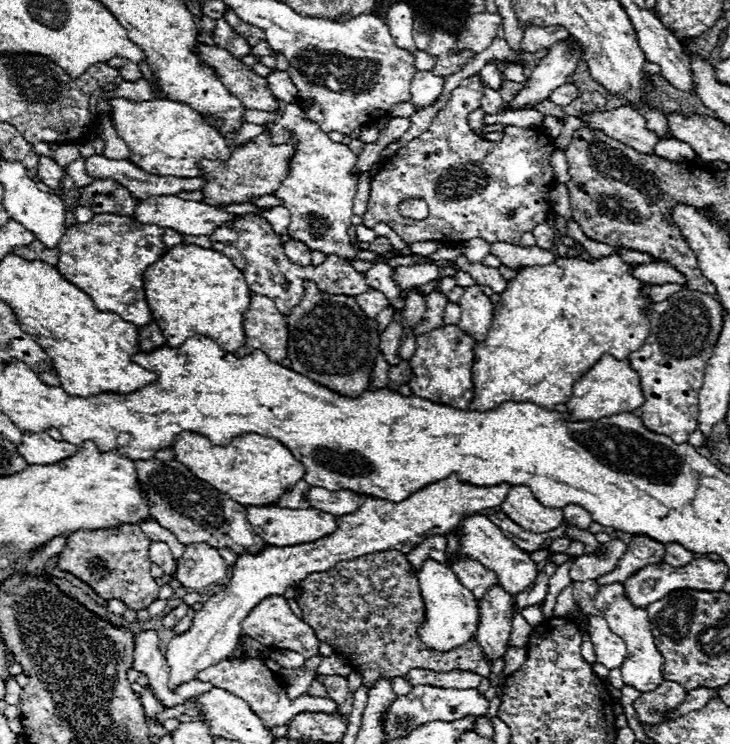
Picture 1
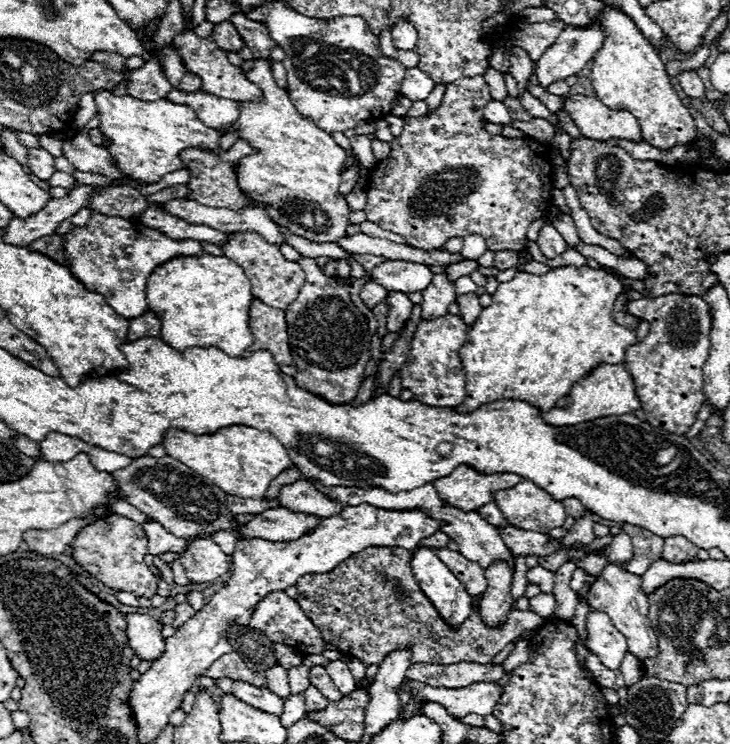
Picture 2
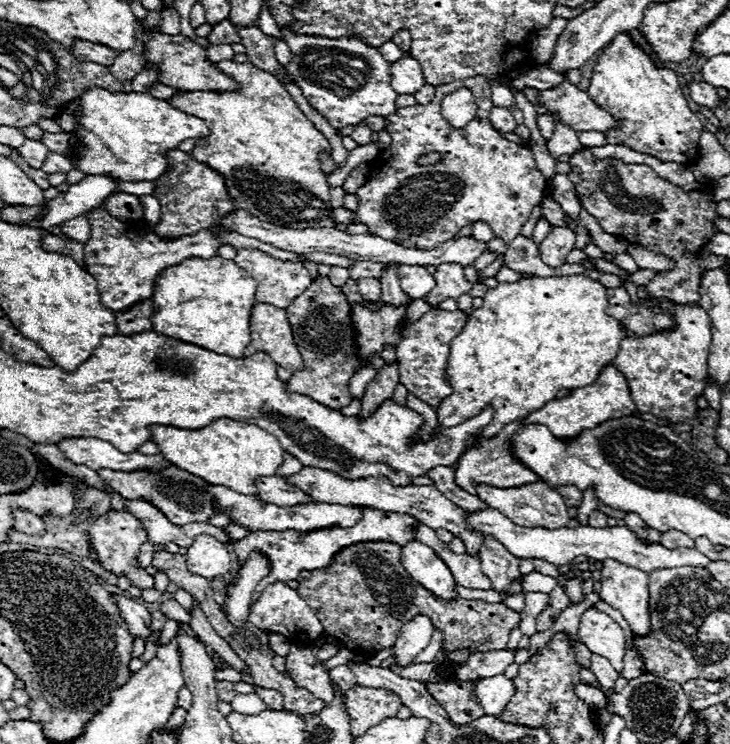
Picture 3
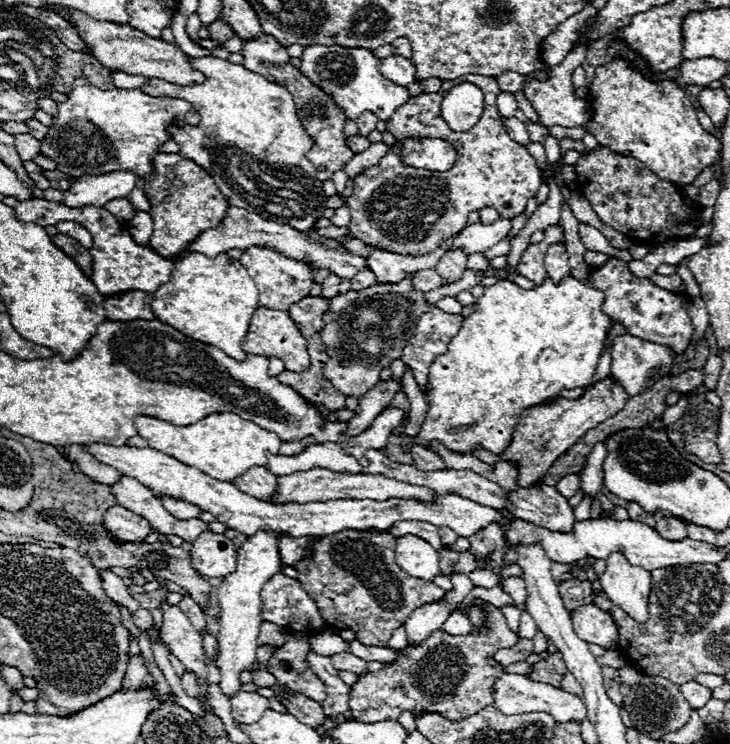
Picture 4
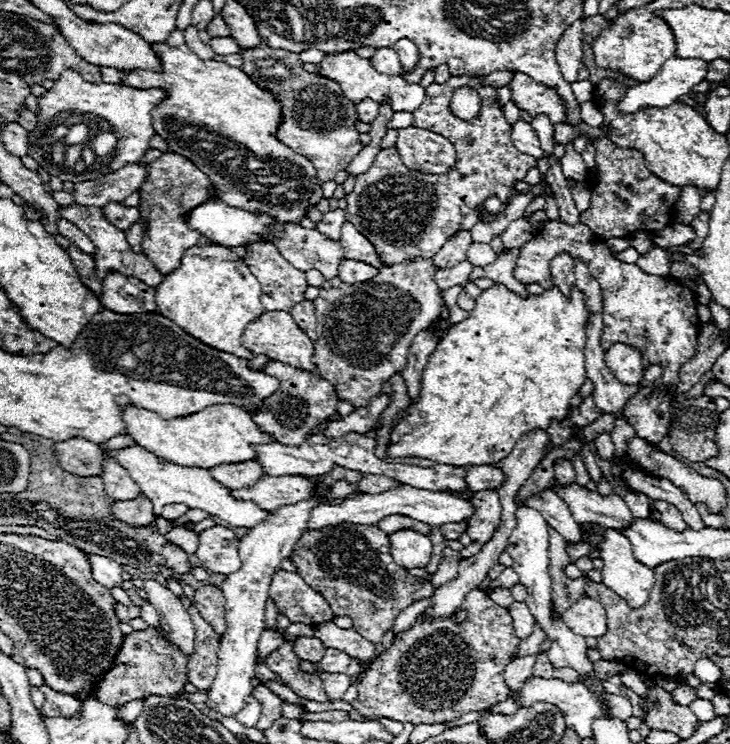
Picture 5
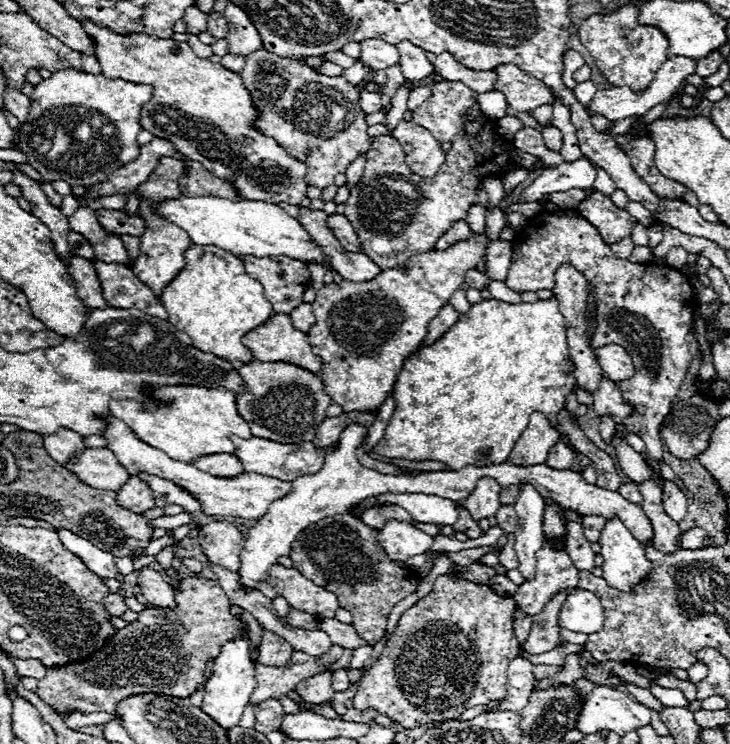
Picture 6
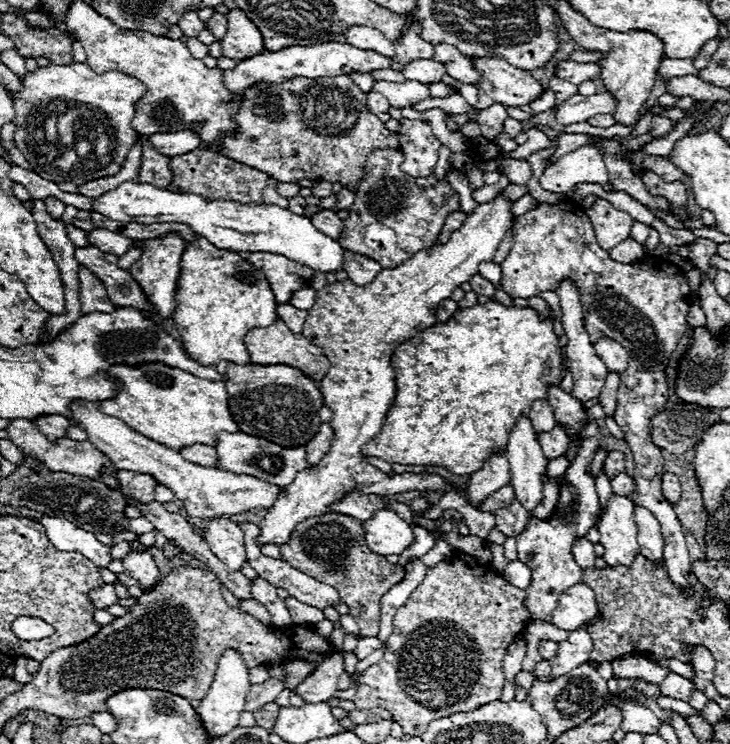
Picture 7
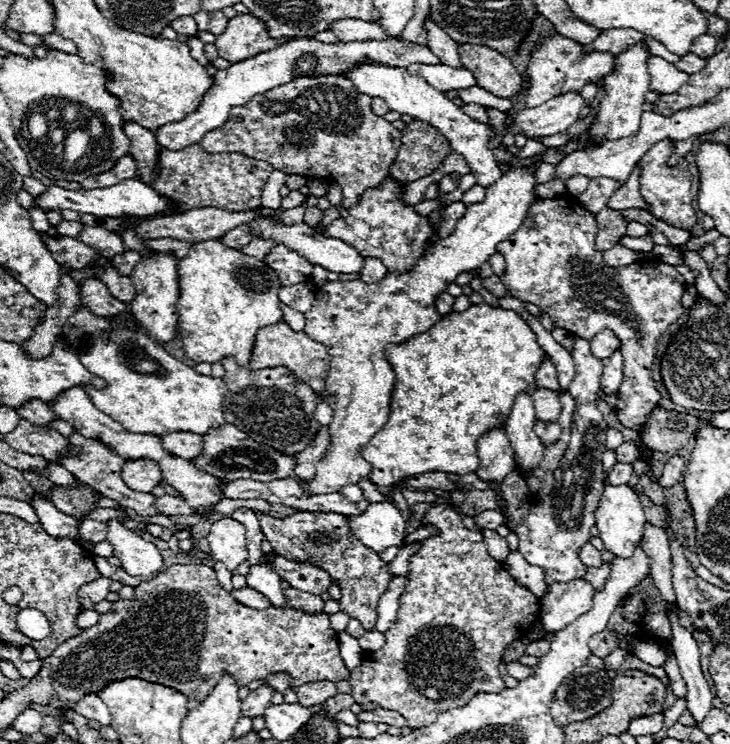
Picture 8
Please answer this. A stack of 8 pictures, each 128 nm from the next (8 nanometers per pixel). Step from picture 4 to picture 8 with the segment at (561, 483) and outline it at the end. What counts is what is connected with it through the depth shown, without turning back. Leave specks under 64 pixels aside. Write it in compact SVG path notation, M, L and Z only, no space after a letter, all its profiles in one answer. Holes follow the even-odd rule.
M534 420L534 432L542 438L542 442L548 446L552 442L558 440L562 428L558 422L542 422L542 420Z

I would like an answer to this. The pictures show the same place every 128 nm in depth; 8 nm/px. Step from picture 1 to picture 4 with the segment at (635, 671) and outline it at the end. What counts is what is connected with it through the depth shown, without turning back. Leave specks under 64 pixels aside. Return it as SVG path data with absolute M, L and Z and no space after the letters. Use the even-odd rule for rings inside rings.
M612 552L606 558L606 570L600 574L600 584L606 596L614 600L634 620L646 620L648 594L652 576L640 566L632 566L622 552Z

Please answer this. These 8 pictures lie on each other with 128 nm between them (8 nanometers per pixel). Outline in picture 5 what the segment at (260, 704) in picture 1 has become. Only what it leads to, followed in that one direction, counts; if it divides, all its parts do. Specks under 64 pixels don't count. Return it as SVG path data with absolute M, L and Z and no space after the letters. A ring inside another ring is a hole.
M250 696L250 700L246 700L246 708L242 708L242 712L236 716L236 720L240 724L244 724L246 728L252 728L260 720L260 712L262 712L260 702L254 696Z

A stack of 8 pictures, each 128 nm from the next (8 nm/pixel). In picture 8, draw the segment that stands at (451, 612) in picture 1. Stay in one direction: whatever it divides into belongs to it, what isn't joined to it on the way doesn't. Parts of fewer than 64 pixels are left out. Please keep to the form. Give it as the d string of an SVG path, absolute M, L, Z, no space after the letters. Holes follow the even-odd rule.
M374 502L360 516L348 516L350 530L364 546L382 552L404 540L406 522L392 502Z

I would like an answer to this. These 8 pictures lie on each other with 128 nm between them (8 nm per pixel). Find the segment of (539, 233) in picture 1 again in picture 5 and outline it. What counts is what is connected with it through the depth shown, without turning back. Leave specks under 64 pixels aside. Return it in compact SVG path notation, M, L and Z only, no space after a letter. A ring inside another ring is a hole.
M558 254L552 264L550 264L550 272L552 272L552 280L554 284L560 288L560 292L564 296L570 296L572 286L576 284L576 276L574 276L574 260L568 254Z

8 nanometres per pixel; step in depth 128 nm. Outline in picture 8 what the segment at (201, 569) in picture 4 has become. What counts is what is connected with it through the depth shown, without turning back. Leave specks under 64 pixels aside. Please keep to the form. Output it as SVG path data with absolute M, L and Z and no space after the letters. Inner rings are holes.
M222 518L212 524L208 534L210 544L210 556L218 562L224 562L224 566L232 572L248 560L248 546L246 546L246 528L238 520Z

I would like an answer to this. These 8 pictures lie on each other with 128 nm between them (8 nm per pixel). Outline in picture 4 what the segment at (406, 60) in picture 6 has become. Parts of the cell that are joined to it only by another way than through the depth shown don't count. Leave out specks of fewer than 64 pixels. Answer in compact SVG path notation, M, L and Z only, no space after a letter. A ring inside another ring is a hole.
M398 38L398 40L394 40L394 42L392 42L392 46L394 46L394 54L404 56L404 58L412 58L410 40L406 40L406 38Z

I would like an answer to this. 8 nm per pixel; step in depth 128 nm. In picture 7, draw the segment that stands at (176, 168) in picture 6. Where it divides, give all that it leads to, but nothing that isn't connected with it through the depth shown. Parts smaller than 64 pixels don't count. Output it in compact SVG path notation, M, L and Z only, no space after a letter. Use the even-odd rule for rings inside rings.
M138 136L138 142L142 144L142 168L138 180L142 180L142 184L168 188L168 184L172 182L172 172L168 168L170 158L156 152L146 136Z

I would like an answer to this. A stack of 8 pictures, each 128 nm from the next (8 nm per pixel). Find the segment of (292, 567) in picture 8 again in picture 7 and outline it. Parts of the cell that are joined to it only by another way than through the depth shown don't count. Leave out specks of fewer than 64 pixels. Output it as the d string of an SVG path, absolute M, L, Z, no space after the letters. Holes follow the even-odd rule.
M240 522L240 528L246 532L244 536L246 536L246 554L248 554L248 564L250 564L250 568L254 568L254 570L258 572L258 576L270 580L270 584L274 584L276 588L286 588L290 596L302 600L304 604L310 604L310 606L316 606L316 608L322 608L322 610L324 610L328 604L336 606L336 604L340 602L338 592L336 592L330 584L324 584L324 582L320 582L320 580L316 580L316 578L312 578L312 576L308 576L308 574L304 574L304 572L292 568L292 566L286 564L284 560L276 560L276 558L264 556L264 554L260 552L258 542L256 542L256 538L260 536L260 528L258 528L258 524L254 524L254 522Z

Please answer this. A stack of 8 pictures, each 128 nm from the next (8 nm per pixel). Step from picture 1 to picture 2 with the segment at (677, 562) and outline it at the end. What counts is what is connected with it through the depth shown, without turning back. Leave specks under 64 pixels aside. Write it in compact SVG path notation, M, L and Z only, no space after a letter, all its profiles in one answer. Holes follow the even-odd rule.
M670 536L664 538L664 560L684 560L686 556L696 556L698 548L694 548L694 544L690 544L690 540L686 540L684 536Z

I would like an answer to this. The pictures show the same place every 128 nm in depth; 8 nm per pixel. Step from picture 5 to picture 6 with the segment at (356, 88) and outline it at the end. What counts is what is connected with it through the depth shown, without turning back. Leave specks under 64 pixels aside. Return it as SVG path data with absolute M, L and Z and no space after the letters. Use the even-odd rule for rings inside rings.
M354 64L352 68L346 68L342 76L344 76L346 80L350 80L350 84L356 84L356 86L358 86L360 82L364 82L364 80L372 80L372 74L368 74L362 64ZM422 86L422 88L416 88L410 92L410 102L408 102L408 110L414 110L418 108L422 102L426 102L428 98L432 96L432 90L428 86Z

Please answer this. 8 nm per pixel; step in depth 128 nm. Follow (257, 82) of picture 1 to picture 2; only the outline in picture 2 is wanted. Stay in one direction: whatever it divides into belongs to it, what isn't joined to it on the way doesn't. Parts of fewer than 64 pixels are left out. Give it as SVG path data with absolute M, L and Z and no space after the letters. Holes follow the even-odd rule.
M184 30L182 34L174 36L172 44L178 48L184 68L188 68L188 72L192 72L192 74L196 74L196 76L202 78L202 90L204 92L220 96L220 98L238 100L238 102L254 102L254 100L262 98L258 86L254 86L250 80L246 80L244 72L238 66L230 64L226 60L226 52L222 48L218 48L212 40L198 38L192 30Z

